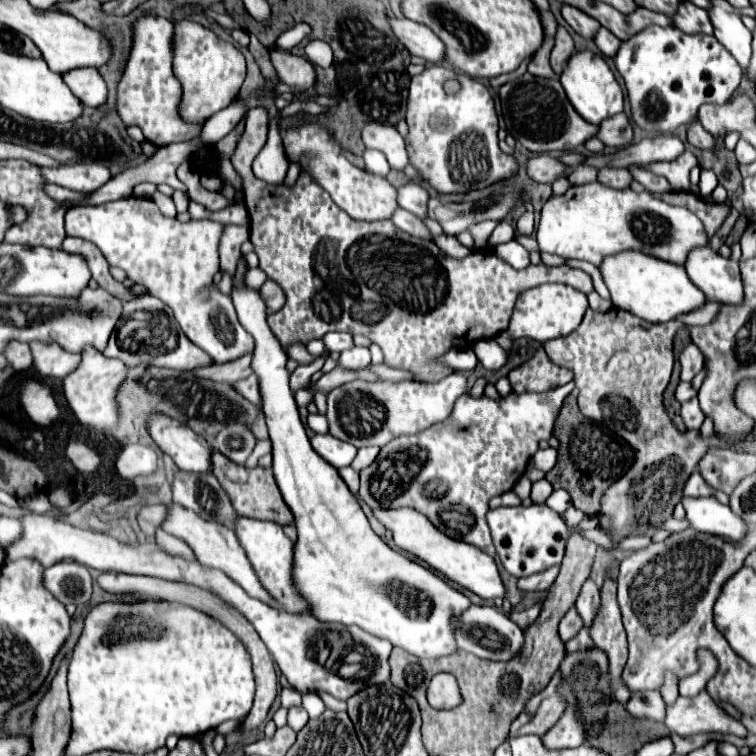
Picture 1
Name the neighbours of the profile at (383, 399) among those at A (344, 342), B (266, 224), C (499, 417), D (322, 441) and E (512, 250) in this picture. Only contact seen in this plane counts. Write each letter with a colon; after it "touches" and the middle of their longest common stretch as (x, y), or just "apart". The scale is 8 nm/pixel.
A: apart
B: touches (432, 382)
C: touches (430, 426)
D: touches (341, 439)
E: apart

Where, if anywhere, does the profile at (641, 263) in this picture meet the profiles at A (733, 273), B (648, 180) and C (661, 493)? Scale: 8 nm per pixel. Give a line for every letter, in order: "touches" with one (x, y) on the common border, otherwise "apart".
A: touches (694, 284)
B: apart
C: touches (642, 319)

